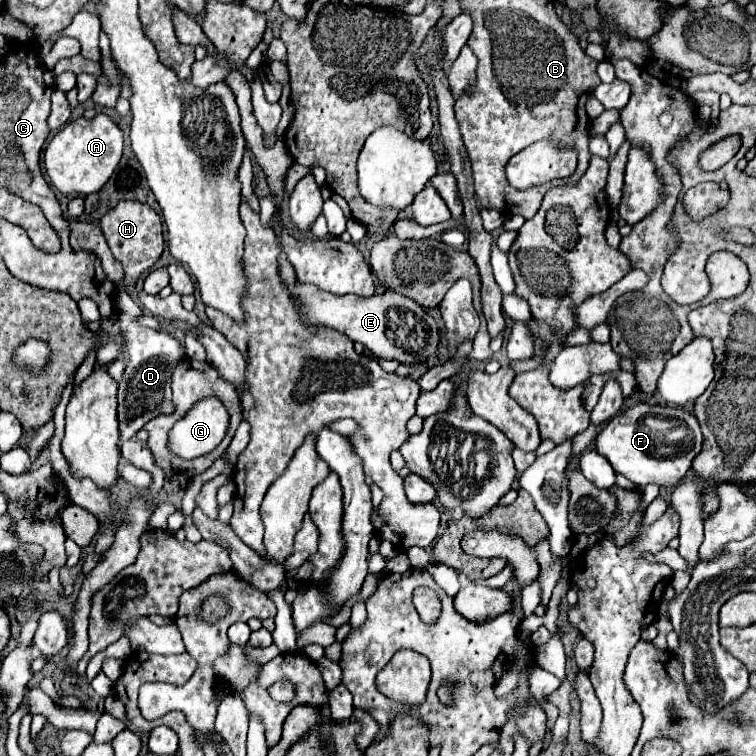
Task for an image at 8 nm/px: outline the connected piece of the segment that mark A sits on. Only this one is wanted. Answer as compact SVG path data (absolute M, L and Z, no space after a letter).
M97 115L95 119L77 119L65 125L47 145L45 149L45 171L55 189L63 195L89 195L97 193L113 175L121 161L123 153L123 133L121 129L107 117Z

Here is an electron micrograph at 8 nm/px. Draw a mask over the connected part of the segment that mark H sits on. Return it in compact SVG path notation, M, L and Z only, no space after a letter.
M119 201L115 209L111 209L103 219L101 219L101 229L105 233L105 239L109 243L109 249L116 259L123 263L125 269L125 287L131 289L131 283L139 279L143 271L153 267L153 263L161 257L163 253L163 229L161 229L161 219L159 215L135 201Z

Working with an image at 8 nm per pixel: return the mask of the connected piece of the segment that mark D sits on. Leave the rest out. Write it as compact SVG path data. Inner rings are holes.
M123 291L117 297L117 307L121 311L119 315L119 327L125 339L125 351L127 351L127 367L123 371L123 377L119 381L119 397L117 397L117 421L119 421L119 435L121 443L125 439L131 439L139 429L145 427L147 421L155 419L163 411L171 415L175 411L173 407L173 395L171 395L171 373L181 357L185 357L183 347L179 341L175 341L167 333L153 331L149 327L143 327L137 323L139 317L143 317L143 309Z

